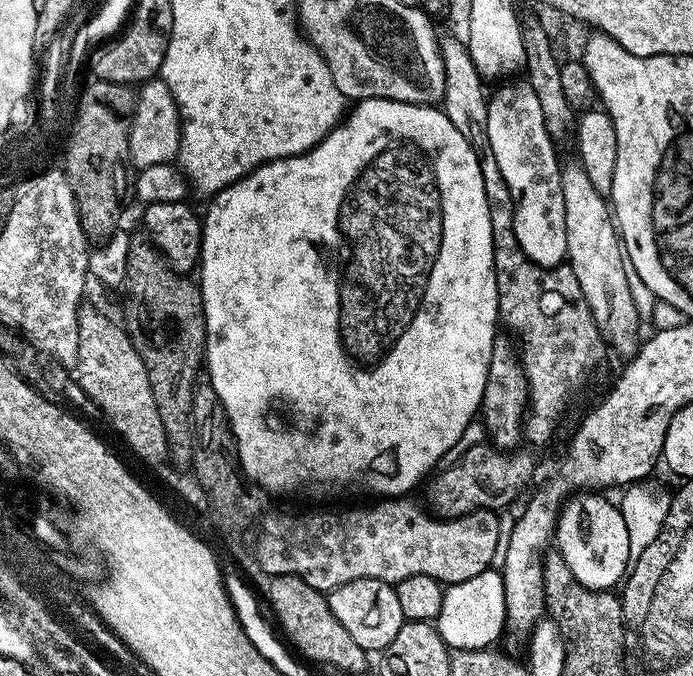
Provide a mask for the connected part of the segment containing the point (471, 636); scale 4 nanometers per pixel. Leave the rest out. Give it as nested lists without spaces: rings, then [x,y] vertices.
[[[489,570],[474,574],[474,578],[466,578],[466,582],[461,584],[445,587],[442,610],[436,616],[434,627],[449,649],[456,652],[478,652],[491,649],[495,645],[492,643],[501,633],[505,633],[505,618],[504,577],[499,571]]]

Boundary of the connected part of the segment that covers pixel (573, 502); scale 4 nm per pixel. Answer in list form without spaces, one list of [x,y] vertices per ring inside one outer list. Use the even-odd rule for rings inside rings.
[[[580,490],[572,495],[565,499],[556,521],[555,547],[569,567],[570,574],[582,587],[615,589],[630,568],[630,538],[626,534],[626,522],[619,507],[604,497],[607,495],[592,490]]]

